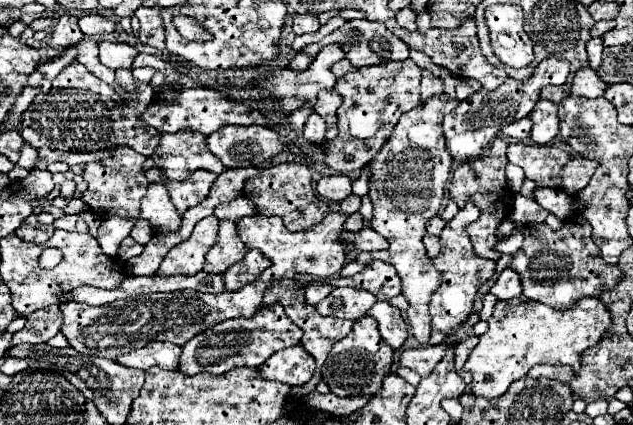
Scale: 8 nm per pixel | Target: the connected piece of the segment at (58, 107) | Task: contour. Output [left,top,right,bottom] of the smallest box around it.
[19,90,161,156]

